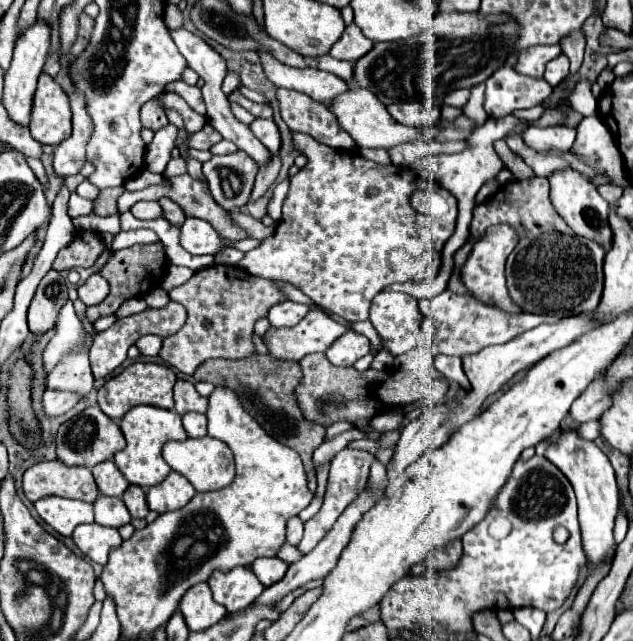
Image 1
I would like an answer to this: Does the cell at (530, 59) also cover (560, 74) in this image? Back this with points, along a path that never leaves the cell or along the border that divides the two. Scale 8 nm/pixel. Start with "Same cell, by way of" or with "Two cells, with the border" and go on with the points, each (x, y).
Two cells, with the border (544, 79), (546, 65), (551, 60), (558, 58), (559, 54), (562, 53)

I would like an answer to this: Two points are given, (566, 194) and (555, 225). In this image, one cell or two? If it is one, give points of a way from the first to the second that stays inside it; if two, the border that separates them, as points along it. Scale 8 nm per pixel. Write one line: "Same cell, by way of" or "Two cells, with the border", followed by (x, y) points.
Two cells, with the border (548, 179), (551, 202), (554, 204), (557, 214), (565, 220), (567, 226), (571, 227), (571, 230), (575, 231), (575, 234), (592, 241)

